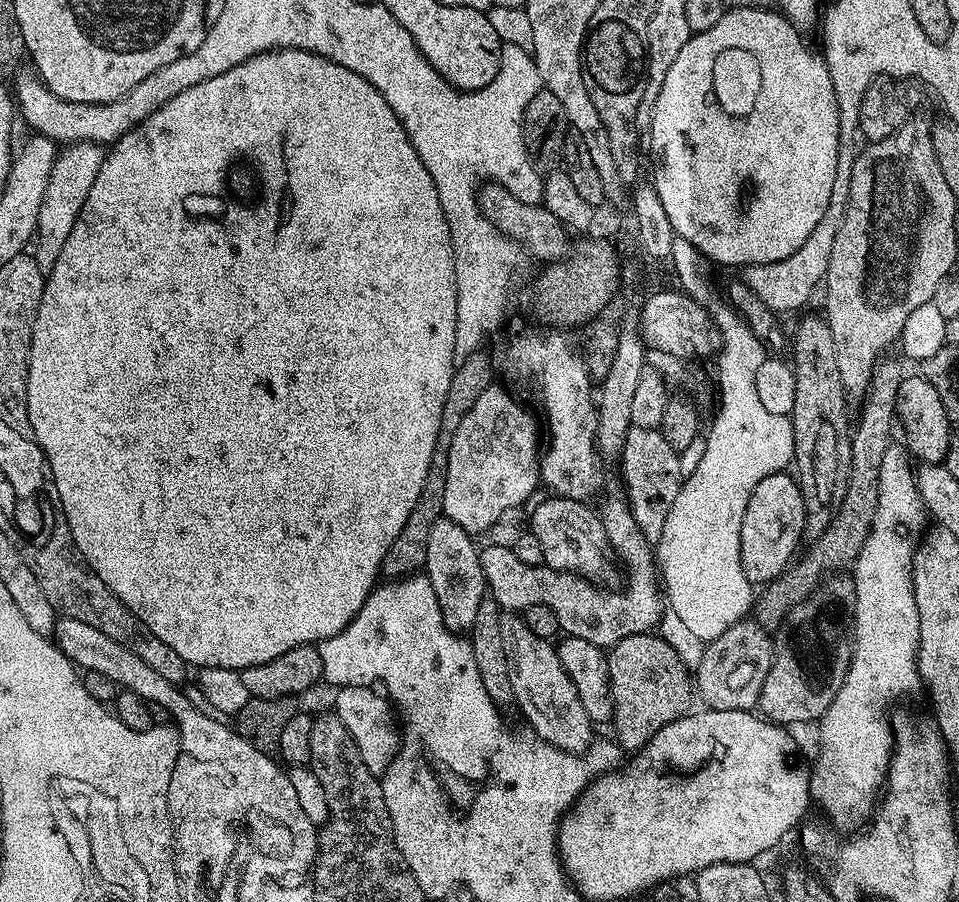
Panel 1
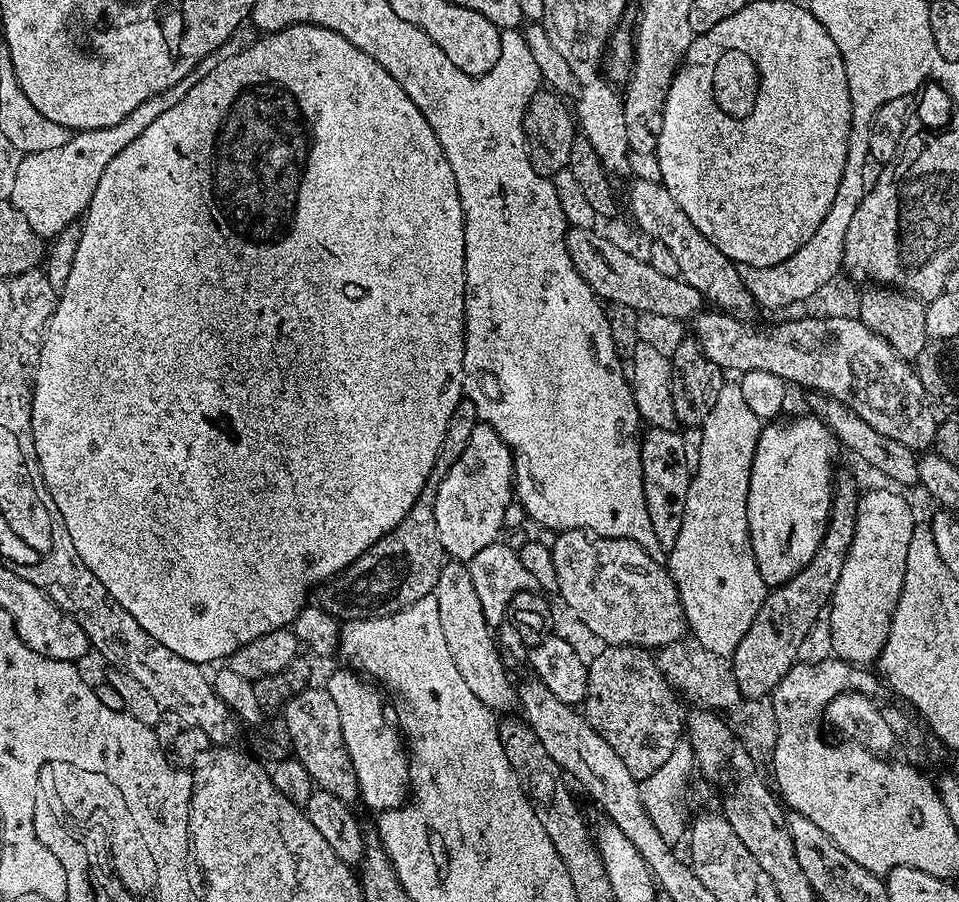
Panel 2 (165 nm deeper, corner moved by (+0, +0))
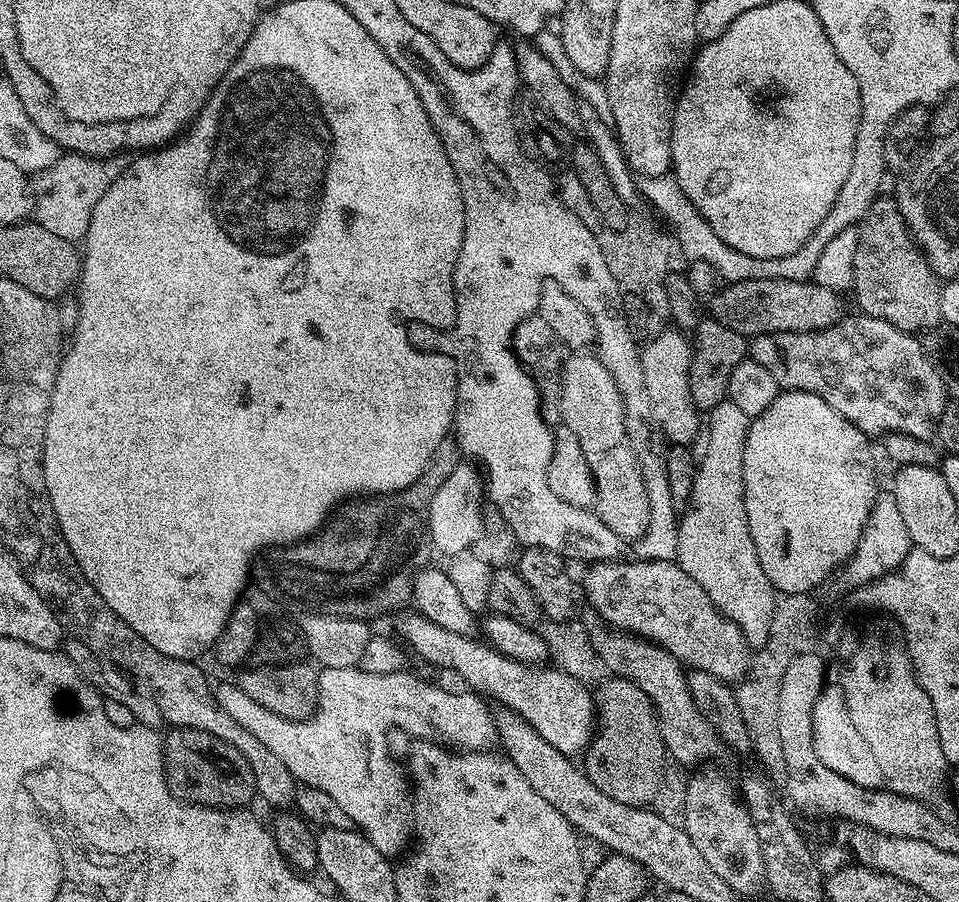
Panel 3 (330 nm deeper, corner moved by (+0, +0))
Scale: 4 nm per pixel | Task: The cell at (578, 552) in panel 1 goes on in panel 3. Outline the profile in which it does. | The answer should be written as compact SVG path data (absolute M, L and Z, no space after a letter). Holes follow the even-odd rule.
M601 560L593 563L582 592L608 625L662 646L681 665L714 674L725 682L743 681L750 672L750 649L742 630L710 602L706 590L671 560Z

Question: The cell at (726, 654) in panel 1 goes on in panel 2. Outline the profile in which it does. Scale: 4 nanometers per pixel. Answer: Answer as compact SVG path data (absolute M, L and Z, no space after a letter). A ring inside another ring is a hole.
M837 471L834 476L832 512L828 515L826 534L822 534L822 542L818 550L814 550L814 558L810 558L810 562L798 570L794 578L775 585L769 591L758 614L754 614L754 622L750 622L750 630L746 630L746 638L738 642L730 657L736 688L741 697L749 701L767 697L782 682L792 665L797 663L804 639L811 634L816 619L825 615L838 586L838 578L842 578L842 566L854 542L857 499L855 478L848 472Z

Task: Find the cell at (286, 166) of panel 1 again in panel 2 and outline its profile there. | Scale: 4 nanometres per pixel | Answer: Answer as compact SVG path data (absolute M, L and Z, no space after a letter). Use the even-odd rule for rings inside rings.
M295 24L277 32L261 35L242 54L218 62L206 78L199 80L182 98L182 102L170 106L166 114L158 114L154 123L146 126L130 146L125 146L115 158L110 158L110 166L98 178L94 198L90 198L88 211L82 217L78 251L74 253L74 267L66 286L59 289L56 308L48 319L44 330L44 341L40 344L40 361L36 367L36 382L32 386L32 433L34 450L42 470L42 478L54 498L54 506L66 522L70 542L78 550L78 558L106 586L106 590L126 611L166 650L174 650L182 658L201 666L208 666L211 660L227 661L246 642L270 634L270 630L289 627L296 615L309 603L308 591L317 584L323 585L344 569L355 564L357 558L374 542L378 542L414 506L422 486L434 470L442 438L446 438L446 422L465 395L464 390L464 287L466 286L466 250L464 249L464 215L462 202L458 198L458 186L454 182L454 170L446 162L446 154L430 130L430 122L422 118L422 110L414 106L410 94L394 82L394 78L370 54L358 50L354 42L334 34L317 24Z

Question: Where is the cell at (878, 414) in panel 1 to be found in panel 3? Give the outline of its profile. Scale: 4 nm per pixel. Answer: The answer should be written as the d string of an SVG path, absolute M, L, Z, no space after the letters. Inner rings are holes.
M878 198L864 215L856 228L858 234L858 250L854 250L854 282L852 292L860 303L859 311L866 316L873 316L879 320L890 322L903 332L923 334L939 325L940 319L940 289L942 287L941 277L936 275L931 266L924 249L916 243L912 232L906 226L900 207L896 205L895 199Z

